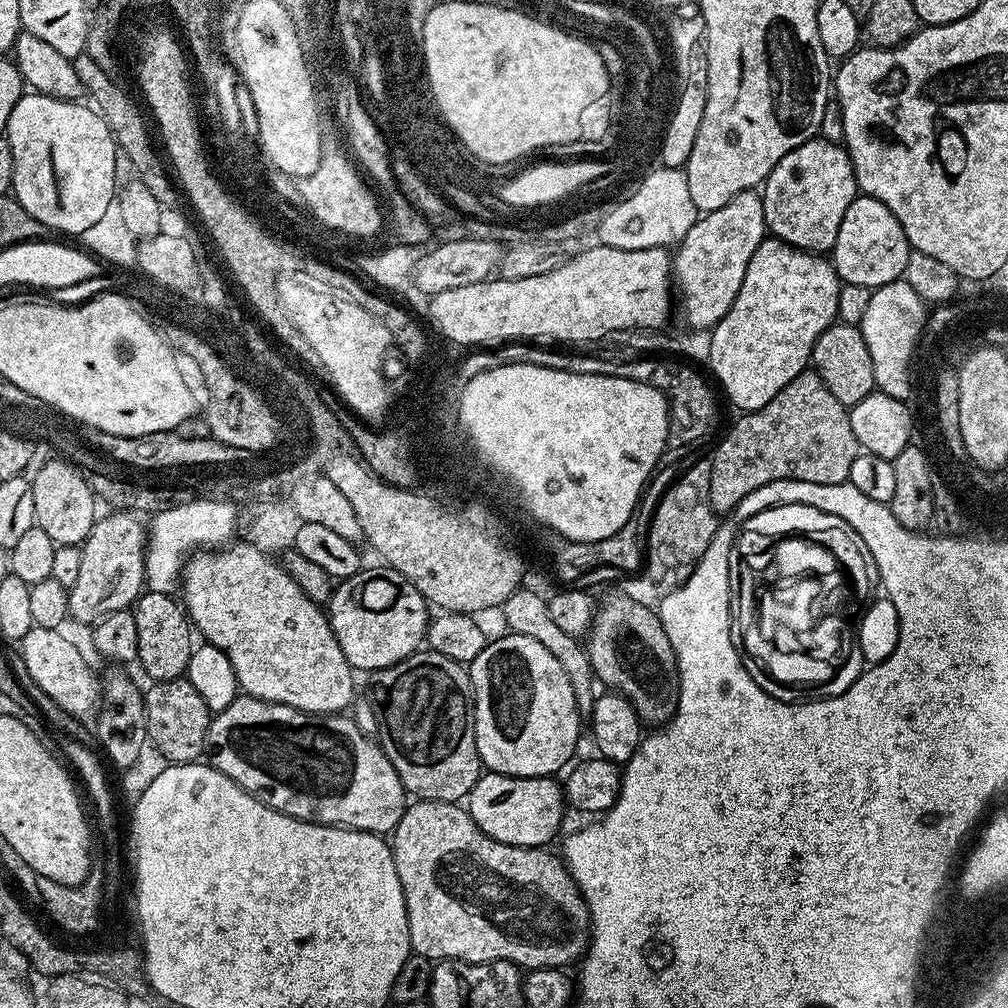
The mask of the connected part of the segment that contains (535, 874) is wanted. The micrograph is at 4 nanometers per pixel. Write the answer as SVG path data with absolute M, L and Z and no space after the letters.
M416 800L409 803L404 809L398 826L390 833L390 847L394 866L398 870L398 882L402 882L404 901L406 902L406 914L408 915L408 933L412 943L412 952L418 956L425 956L431 962L437 960L465 960L471 964L485 964L495 960L508 960L524 970L536 968L563 969L566 964L575 965L581 959L582 953L588 947L590 939L590 921L588 918L588 904L580 895L578 886L568 873L568 867L563 859L556 856L547 847L523 848L506 842L498 842L490 838L474 822L467 807L459 803L434 802L433 800Z

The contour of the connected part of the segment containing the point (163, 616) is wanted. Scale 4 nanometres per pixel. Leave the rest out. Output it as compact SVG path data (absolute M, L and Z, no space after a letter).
M145 591L134 605L137 623L138 648L136 660L149 681L178 680L187 673L190 654L194 647L194 629L179 599L167 592Z

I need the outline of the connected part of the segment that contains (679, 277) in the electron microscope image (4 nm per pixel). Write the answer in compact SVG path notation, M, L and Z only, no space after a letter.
M756 190L734 194L726 206L703 213L690 226L686 238L675 249L672 262L678 304L684 307L684 320L690 327L705 330L716 327L726 310L730 310L734 298L738 298L742 278L746 278L746 266L750 266L754 250L758 250L764 239L764 197Z

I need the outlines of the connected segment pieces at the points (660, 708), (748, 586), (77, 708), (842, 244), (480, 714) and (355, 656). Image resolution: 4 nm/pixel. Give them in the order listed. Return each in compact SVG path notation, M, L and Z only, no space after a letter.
M612 596L609 600L600 600L596 617L592 619L592 629L586 637L586 651L597 681L605 685L605 689L619 692L634 706L638 718L648 726L663 726L671 720L676 712L676 703L680 693L680 675L676 669L676 655L670 646L670 638L666 638L666 630L662 626L659 615L652 612L640 600L632 596Z
M779 504L776 508L767 508L756 516L750 517L749 520L743 521L738 534L746 534L748 531L750 536L780 536L780 532L786 532L786 530L804 530L804 532L806 530L844 530L844 536L842 538L836 536L836 540L844 542L842 554L850 556L856 552L856 573L854 574L858 584L854 588L850 588L846 594L840 594L840 596L828 594L828 586L832 584L832 578L834 578L832 570L808 570L808 564L800 558L794 558L800 562L800 566L796 566L796 572L783 572L782 566L780 566L778 570L738 570L731 573L734 585L730 601L732 605L732 641L750 678L754 678L754 682L758 682L758 686L762 686L762 690L766 690L766 694L789 702L807 702L826 696L841 696L858 679L866 664L862 650L859 649L859 634L850 634L848 650L852 650L850 652L852 656L850 656L848 664L838 672L834 682L830 682L828 686L822 686L822 678L816 676L816 632L822 626L822 622L834 620L842 612L842 608L858 608L858 615L863 615L870 603L870 597L873 595L871 592L872 580L874 584L874 572L870 567L870 557L864 551L863 544L854 546L856 531L850 525L842 522L842 518L838 518L834 514L814 510L814 506Z
M33 627L20 641L20 656L28 676L61 708L72 716L88 716L95 713L102 704L102 680L92 673L86 657L80 648L58 628Z
M860 194L847 207L830 256L836 275L843 283L875 290L903 277L911 251L901 223L890 213L889 207L876 198Z
M517 632L503 635L498 637L497 640L495 638L489 639L488 645L482 650L482 654L478 654L478 658L474 658L470 665L472 697L476 707L474 710L474 730L476 731L476 745L478 746L481 765L487 771L500 772L503 776L552 776L556 774L559 768L565 767L564 769L567 769L569 767L568 759L575 754L576 747L580 744L582 714L576 705L574 686L570 682L566 670L562 670L558 658L554 658L554 654L550 654L550 650L546 650L546 646L542 646L542 642L534 642L534 638L526 638Z
M361 567L347 580L339 581L326 605L326 615L342 654L353 669L365 668L368 674L397 664L417 651L425 643L430 619L430 605L424 595L398 570L379 567Z

